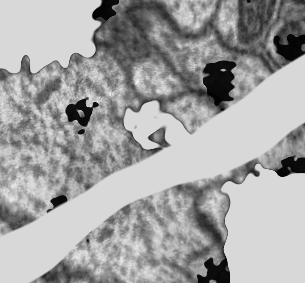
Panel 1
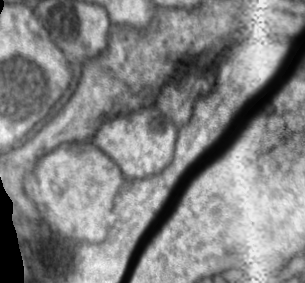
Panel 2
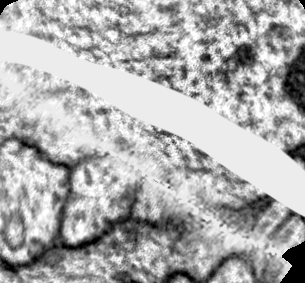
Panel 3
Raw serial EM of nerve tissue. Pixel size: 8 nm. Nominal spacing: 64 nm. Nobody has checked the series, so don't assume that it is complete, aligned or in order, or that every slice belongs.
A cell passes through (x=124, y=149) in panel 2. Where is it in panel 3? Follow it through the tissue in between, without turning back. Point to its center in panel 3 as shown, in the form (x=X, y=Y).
(x=102, y=192)

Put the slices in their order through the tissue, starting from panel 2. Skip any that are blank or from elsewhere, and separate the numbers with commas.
2, 3, 1

